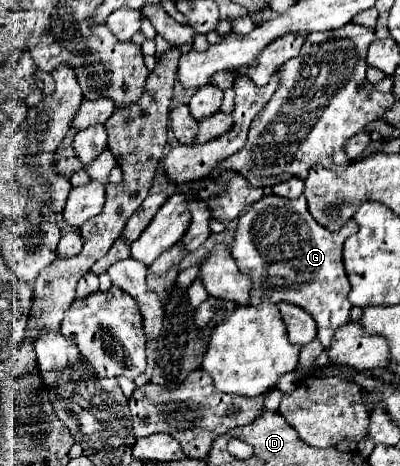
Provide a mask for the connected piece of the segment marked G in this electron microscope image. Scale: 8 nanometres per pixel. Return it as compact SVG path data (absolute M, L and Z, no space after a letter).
M276 195L256 201L240 219L232 245L232 257L242 273L252 275L252 305L258 307L262 299L272 303L288 301L308 311L318 323L318 339L324 349L338 327L350 321L352 303L348 301L348 275L344 271L342 247L348 235L358 231L356 221L348 221L338 233L320 227L308 213L306 199L282 199Z

